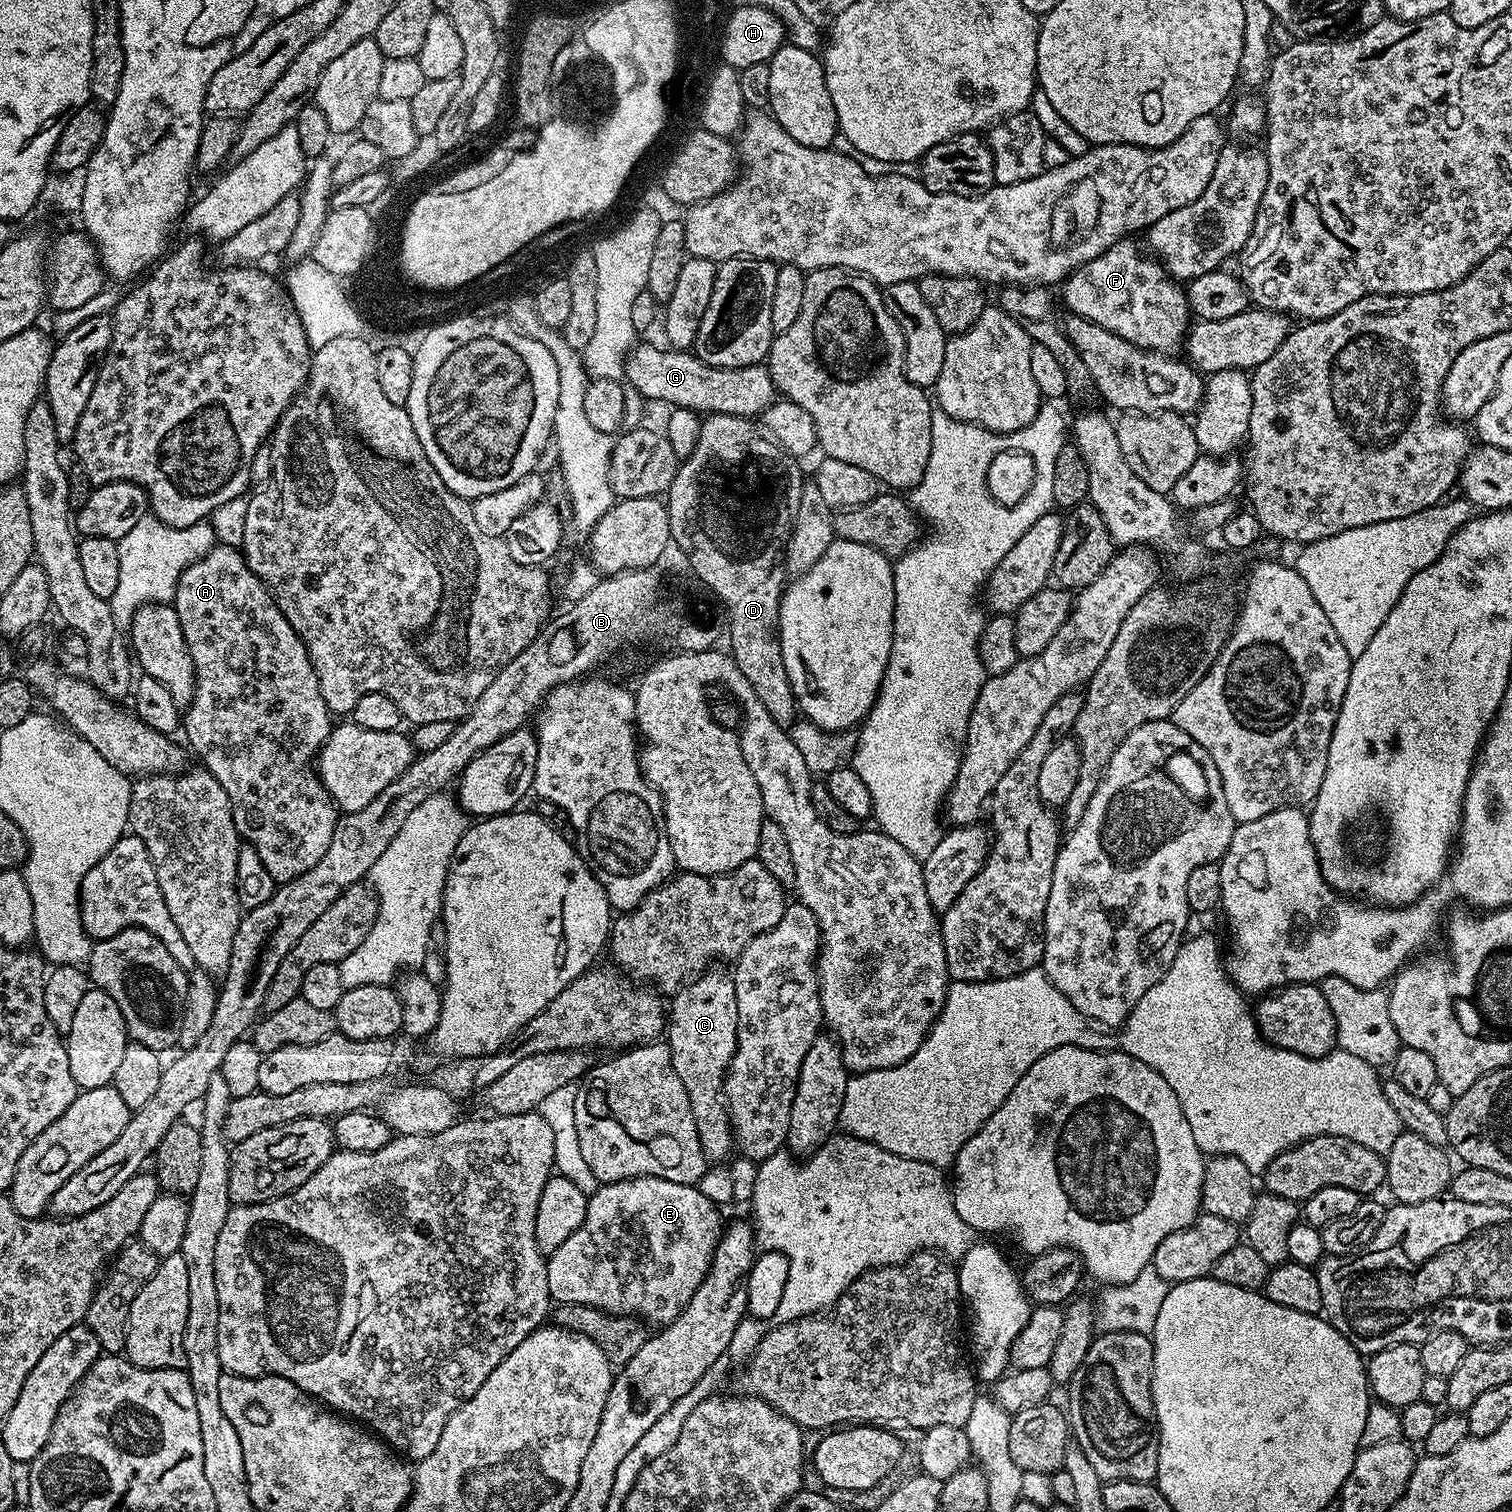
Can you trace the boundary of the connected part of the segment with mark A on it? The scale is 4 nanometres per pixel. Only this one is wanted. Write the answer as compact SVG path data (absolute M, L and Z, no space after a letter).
M217 543L201 560L194 561L178 578L174 607L178 614L178 622L182 622L182 634L186 638L188 653L196 671L194 698L191 706L182 716L182 732L188 735L187 747L189 749L192 747L200 755L199 763L207 768L208 773L214 778L218 778L222 790L226 790L230 798L236 833L241 841L247 847L253 848L258 858L262 858L262 866L270 870L270 878L274 878L277 885L285 884L287 880L298 878L298 874L306 874L306 870L310 870L310 866L315 866L322 859L322 854L330 850L330 838L334 838L338 819L338 809L332 800L332 795L324 789L324 784L320 781L317 769L314 767L314 761L320 754L320 747L328 741L328 736L333 730L334 716L329 712L322 698L322 690L318 686L312 659L308 657L308 651L304 641L300 639L300 633L284 617L282 610L276 605L275 596L268 591L268 585L258 578L258 574L254 574L254 570L250 570L240 548L231 548Z

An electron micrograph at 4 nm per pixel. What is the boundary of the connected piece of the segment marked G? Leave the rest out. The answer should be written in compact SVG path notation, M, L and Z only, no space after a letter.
M637 343L624 360L624 380L631 391L640 393L645 401L661 400L672 408L689 408L697 414L730 414L731 416L759 417L778 398L776 383L763 363L741 368L712 368L688 350L677 350L671 346L659 348L656 344Z

